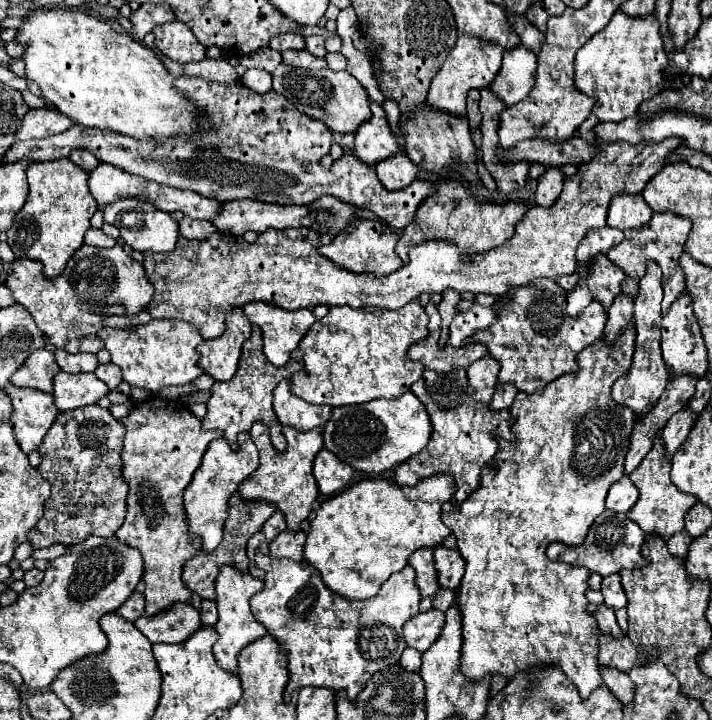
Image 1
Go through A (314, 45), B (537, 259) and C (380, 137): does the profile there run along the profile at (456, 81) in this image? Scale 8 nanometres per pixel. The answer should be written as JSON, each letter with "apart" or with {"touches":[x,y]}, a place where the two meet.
{"A":"apart","B":"apart","C":"apart"}

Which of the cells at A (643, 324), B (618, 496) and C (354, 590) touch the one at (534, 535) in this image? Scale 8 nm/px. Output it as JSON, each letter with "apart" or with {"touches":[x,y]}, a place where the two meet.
{"A":{"touches":[625,373]},"B":{"touches":[608,490]},"C":{"touches":[442,518]}}

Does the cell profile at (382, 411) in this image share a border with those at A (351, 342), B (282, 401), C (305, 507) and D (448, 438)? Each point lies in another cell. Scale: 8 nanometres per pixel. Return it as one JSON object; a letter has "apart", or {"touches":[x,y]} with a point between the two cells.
{"A":{"touches":[371,399]},"B":{"touches":[329,417]},"C":{"touches":[322,436]},"D":{"touches":[431,428]}}

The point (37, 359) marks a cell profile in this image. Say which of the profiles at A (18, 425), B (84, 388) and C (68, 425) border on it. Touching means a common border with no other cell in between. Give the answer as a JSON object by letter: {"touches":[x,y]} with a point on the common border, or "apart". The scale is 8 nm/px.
{"A":{"touches":[30,387]},"B":{"touches":[52,381]},"C":"apart"}

